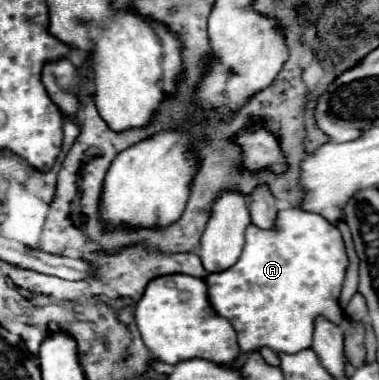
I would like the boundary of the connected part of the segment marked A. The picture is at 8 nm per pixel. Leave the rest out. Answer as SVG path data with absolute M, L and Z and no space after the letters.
M298 208L280 210L276 222L270 230L262 230L250 224L244 232L244 250L230 270L214 272L206 276L210 306L226 318L238 334L238 344L242 352L260 352L260 348L270 348L276 354L294 354L310 348L314 332L314 320L318 316L328 318L334 324L344 322L338 298L348 268L346 246L342 234L336 226L330 226L326 218L312 212L302 212Z

